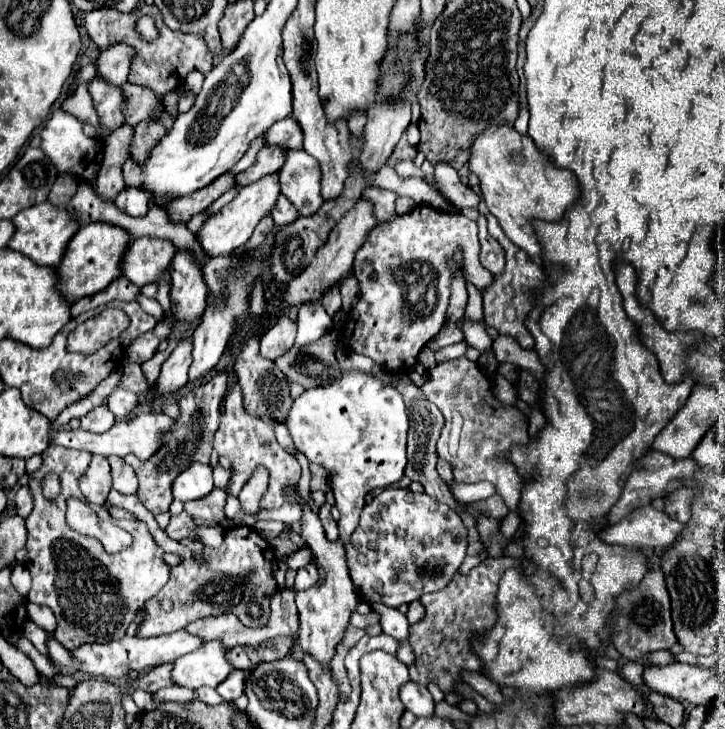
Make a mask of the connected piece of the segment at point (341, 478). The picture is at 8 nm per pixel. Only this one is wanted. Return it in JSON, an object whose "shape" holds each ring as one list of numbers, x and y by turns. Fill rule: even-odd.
{"shape":[[351,370,343,374,341,380,305,390,295,398,285,424,297,450,303,452,309,462,317,462,329,470,335,506,341,512,339,536,343,542,349,540,357,528,367,492,387,488,403,478,409,418,401,394,379,378],[345,406,349,414,345,414]]}

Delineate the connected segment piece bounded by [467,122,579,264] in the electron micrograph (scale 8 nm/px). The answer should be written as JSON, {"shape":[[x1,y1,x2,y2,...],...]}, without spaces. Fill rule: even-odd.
{"shape":[[507,122,491,124,481,134,477,134,477,138,471,144,471,154,467,164,469,164,469,170,477,174,483,200,489,212,493,212,493,216,499,220,507,238,519,248,523,248,533,262,541,264,541,258,539,258,541,246,531,228,531,220,533,218,541,218,547,222,561,220,561,214,579,196,577,180,573,172,559,170,553,164,553,160,549,160,549,156,535,146,533,138,529,138,527,134,519,134],[511,150,521,150,525,156,525,162,523,164,513,162]]}

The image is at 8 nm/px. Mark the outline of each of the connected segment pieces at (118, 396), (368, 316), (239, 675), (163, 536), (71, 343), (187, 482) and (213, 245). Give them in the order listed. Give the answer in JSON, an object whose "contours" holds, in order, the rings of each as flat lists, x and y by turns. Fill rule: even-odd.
{"contours":[[[115,390,109,396,109,410,115,414,117,420,131,418,133,412,137,410,137,394,129,390]],[[415,206,411,212,395,214,391,220,381,222,377,228,373,228,373,232,369,234,367,242,357,250,355,264,353,264,355,278,357,278,359,284,361,284,361,298,359,298,359,302,355,304,355,310,353,310,353,316,351,316,353,326,347,326,347,330,343,332,343,342,345,342,345,346,351,348,351,350,357,352,357,354,369,356,373,362,377,362,377,364,383,366,383,368,389,368,389,372,393,372,393,374,411,372,413,366,417,364,417,356,419,356,421,348,423,348,433,336,437,336,437,332,439,332,439,330,443,328,443,324,445,324,445,312,447,312,447,304,449,304,449,280,451,280,451,274,449,274,449,270,447,270,447,264,445,264,445,256,453,256,453,250,455,250,455,246,457,246,457,238,477,238,477,224,475,224,473,220,469,220,467,216,463,216,463,214,439,212,439,210,429,208,429,206]],[[233,670,225,682,217,686,217,692,225,702,233,702,243,694,243,682,245,682,245,672,243,670]],[[111,490,105,502,107,508,125,508,129,512,133,512,139,520,143,520,149,530,151,536,161,542,161,546,165,548,165,552,177,552,183,556,183,564,171,568,171,578,165,584,165,588,161,588,161,592,157,596,153,596,153,600,147,600,143,606,143,618,141,618,141,628,137,630,137,636,145,638,145,636,161,636,161,634,171,634,177,632,181,628,185,628,189,622,205,618,205,616,215,616,221,612,233,612,237,614,243,624,249,626,263,626,269,620,269,602,273,598,273,594,279,590,279,584,273,576,273,550,269,548,269,542,265,538,261,538,253,528,249,526,235,526,231,530,225,532,225,542,221,548,215,550,205,550,205,558,209,560,209,566,201,566,193,560,193,553,187,546,184,546,179,540,173,540,167,536,167,532,157,524,155,516,141,504,141,500,131,494,125,496,117,490],[249,592,255,592,255,598,263,604,265,614,261,620,251,620,245,612,245,604,249,600]],[[107,308,75,328,67,338,67,350,93,354,129,326,129,316,121,308]],[[193,462,173,482,173,498,187,502,207,496,213,490,211,468,201,462]],[[273,172,273,174,267,174,263,176,261,180,249,184,249,186,243,186,239,190,239,194,227,204,223,206,217,214,213,214,199,230,197,238,201,240,201,246,211,254,211,256,221,256,221,254,229,254,233,248,245,244,251,234,253,234,253,228,259,224,261,218,269,216,279,194,281,194,281,184,279,184,279,172]]]}

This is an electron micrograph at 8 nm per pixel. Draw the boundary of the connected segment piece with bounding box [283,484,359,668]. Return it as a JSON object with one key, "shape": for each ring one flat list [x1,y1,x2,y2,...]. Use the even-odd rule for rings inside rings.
{"shape":[[295,484,287,486,283,490,285,494,285,500,289,504,295,504,295,506,301,506,303,508,303,518,301,518,301,538,305,540,305,546,297,546,297,544,291,544,293,550,297,548,309,548,313,552,313,564,317,564,317,570,319,570,319,580,313,588,309,590,301,590,297,592,297,608,299,608,299,616,301,616,301,628,299,628,299,646,303,648,305,654,313,656,323,668,329,668,335,652,337,652,337,646,339,642,343,640,347,628,349,628,349,620,351,620,351,614,355,612,357,608,357,596,353,592,353,584,349,580,349,572,345,568,345,548,343,548,343,542,341,538,331,542,327,540,325,536,325,530,321,526,321,520,319,520,319,514,317,510,311,506,311,502,307,502,301,494,299,494,299,488]]}

